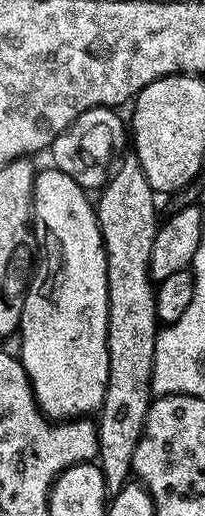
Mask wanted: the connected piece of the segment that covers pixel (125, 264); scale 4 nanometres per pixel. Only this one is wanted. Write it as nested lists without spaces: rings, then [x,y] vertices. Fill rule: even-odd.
[[[136,154],[120,157],[98,196],[101,197],[95,200],[97,221],[107,258],[109,377],[99,409],[101,420],[96,421],[99,434],[97,460],[106,489],[114,493],[130,479],[135,446],[139,446],[149,406],[155,399],[151,387],[151,370],[155,362],[155,338],[159,331],[159,321],[155,281],[149,272],[149,263],[159,227],[159,196],[153,191],[151,182],[147,182],[147,174],[143,174],[143,166]]]

